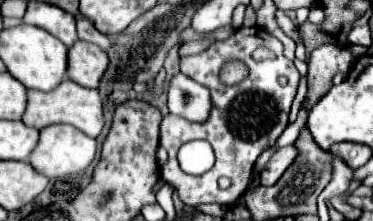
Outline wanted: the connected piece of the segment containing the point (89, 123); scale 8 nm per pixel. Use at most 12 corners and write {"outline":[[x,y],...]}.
{"outline":[[65,79],[27,93],[23,123],[69,123],[89,137],[103,129],[97,89]]}

